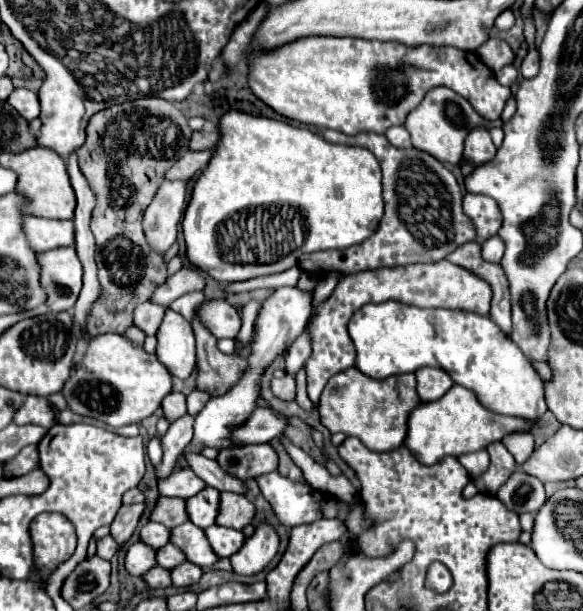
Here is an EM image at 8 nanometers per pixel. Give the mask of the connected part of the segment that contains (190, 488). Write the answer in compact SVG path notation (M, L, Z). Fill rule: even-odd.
M176 468L170 476L158 480L160 496L176 496L176 498L190 498L198 494L206 484L190 470L190 468Z

